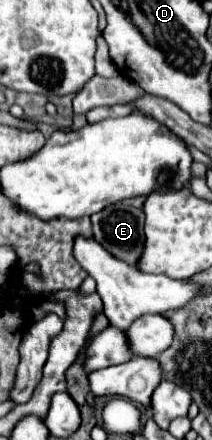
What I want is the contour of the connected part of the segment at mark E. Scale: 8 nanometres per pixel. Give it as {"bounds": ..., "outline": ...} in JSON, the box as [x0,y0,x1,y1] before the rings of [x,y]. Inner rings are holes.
{"bounds":[90,204,144,266],"outline":[[[114,204],[90,216],[94,240],[104,248],[132,266],[144,246],[144,212],[140,208]]]}

